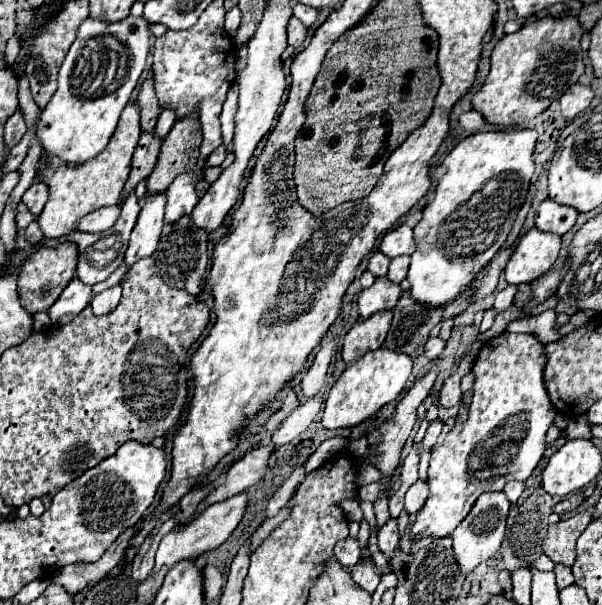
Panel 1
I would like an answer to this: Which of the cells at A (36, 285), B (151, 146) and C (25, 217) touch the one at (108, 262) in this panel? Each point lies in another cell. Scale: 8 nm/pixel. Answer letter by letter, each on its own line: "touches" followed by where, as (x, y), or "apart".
A: touches (78, 253)
B: touches (126, 196)
C: apart

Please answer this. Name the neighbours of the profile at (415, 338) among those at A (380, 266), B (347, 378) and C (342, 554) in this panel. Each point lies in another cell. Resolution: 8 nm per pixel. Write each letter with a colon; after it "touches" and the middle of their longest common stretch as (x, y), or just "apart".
A: apart
B: touches (398, 351)
C: apart

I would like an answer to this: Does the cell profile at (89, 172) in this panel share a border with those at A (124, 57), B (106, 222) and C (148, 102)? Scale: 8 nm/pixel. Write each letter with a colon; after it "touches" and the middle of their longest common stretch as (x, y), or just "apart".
A: touches (97, 154)
B: touches (93, 211)
C: touches (140, 115)

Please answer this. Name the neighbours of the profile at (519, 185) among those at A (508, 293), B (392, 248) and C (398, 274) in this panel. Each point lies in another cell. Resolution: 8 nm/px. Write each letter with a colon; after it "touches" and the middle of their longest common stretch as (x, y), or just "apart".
A: apart
B: touches (414, 240)
C: touches (409, 266)

